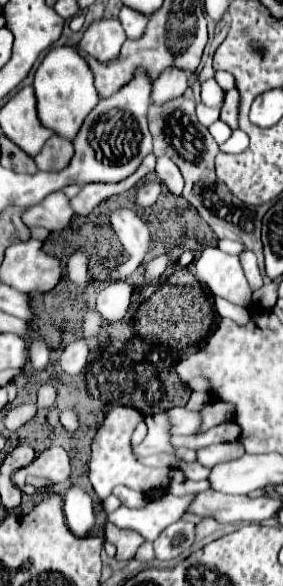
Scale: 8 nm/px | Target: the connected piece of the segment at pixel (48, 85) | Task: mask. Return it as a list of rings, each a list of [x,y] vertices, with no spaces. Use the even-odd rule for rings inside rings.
[[[57,46],[47,52],[43,62],[35,72],[35,96],[37,96],[37,110],[39,120],[43,126],[55,130],[59,136],[73,140],[83,124],[85,116],[95,108],[99,102],[97,90],[93,86],[93,72],[85,58],[77,52],[75,46]]]

